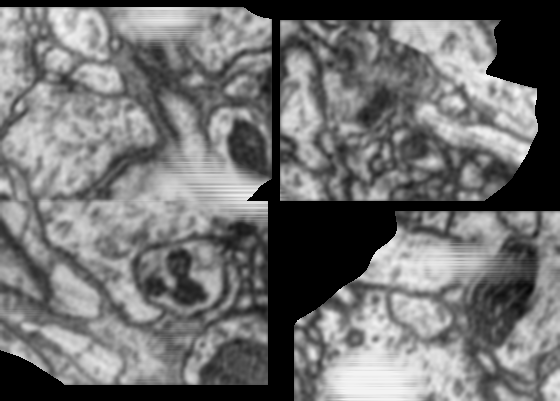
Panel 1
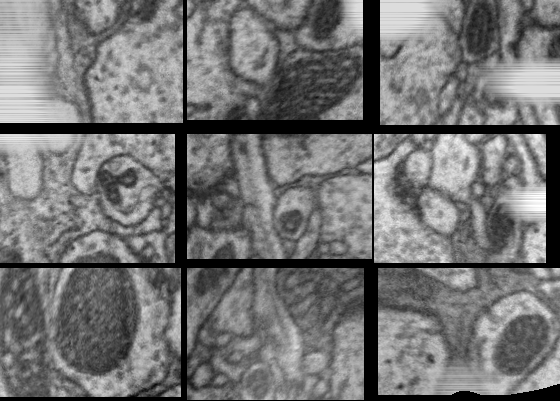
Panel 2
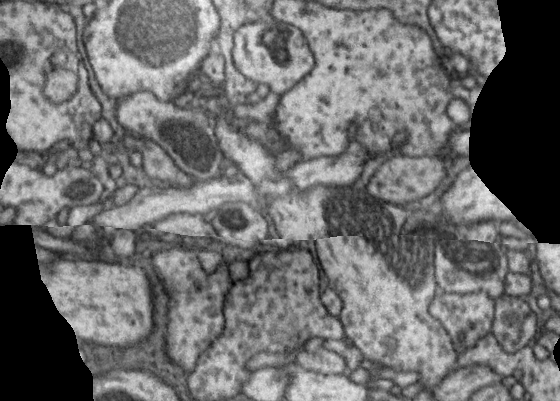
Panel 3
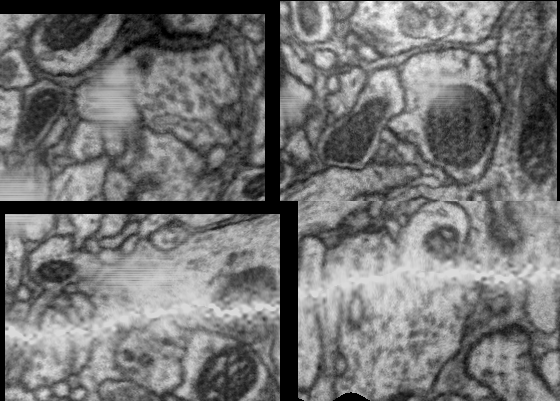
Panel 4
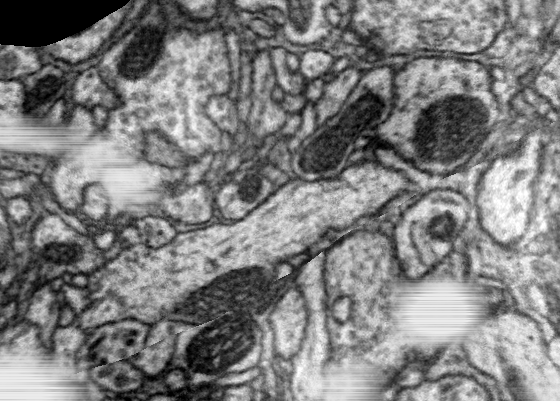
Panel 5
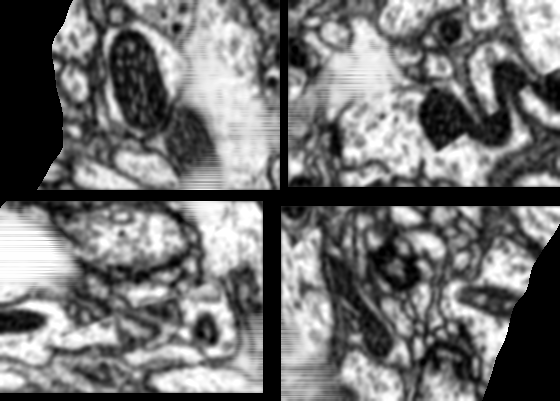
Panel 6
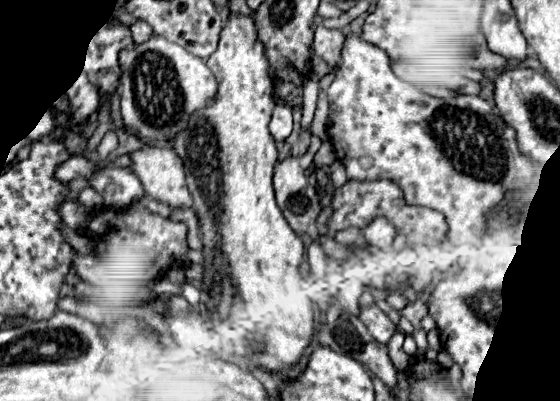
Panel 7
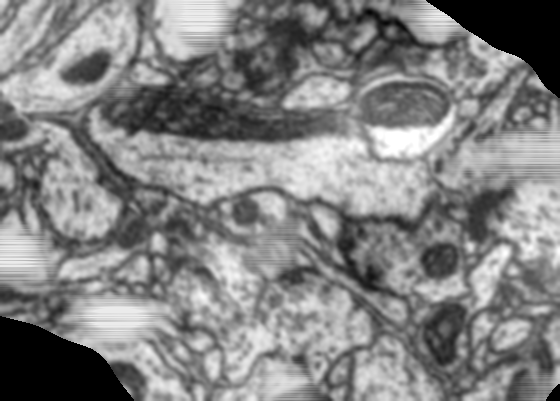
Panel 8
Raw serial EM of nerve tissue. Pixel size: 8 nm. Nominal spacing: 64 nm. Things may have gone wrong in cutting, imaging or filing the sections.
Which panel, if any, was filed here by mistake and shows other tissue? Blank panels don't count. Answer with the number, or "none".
none

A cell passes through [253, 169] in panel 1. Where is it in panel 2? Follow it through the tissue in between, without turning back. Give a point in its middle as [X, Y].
[512, 335]

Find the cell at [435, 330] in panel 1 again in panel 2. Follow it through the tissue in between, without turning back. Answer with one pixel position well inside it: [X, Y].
[252, 53]

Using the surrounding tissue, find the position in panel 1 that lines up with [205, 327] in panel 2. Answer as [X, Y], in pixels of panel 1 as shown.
[333, 146]

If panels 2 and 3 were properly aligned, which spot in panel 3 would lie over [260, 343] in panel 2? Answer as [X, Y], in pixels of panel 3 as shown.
[124, 194]

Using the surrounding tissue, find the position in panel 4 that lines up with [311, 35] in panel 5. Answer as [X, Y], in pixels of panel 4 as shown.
[320, 33]

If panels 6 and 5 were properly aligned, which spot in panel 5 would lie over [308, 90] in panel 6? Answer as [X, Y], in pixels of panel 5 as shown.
[156, 210]

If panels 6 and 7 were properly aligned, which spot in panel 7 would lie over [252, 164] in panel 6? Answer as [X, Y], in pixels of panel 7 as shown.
[258, 163]

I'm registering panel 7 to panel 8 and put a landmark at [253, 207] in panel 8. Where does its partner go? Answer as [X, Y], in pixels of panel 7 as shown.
[289, 196]

